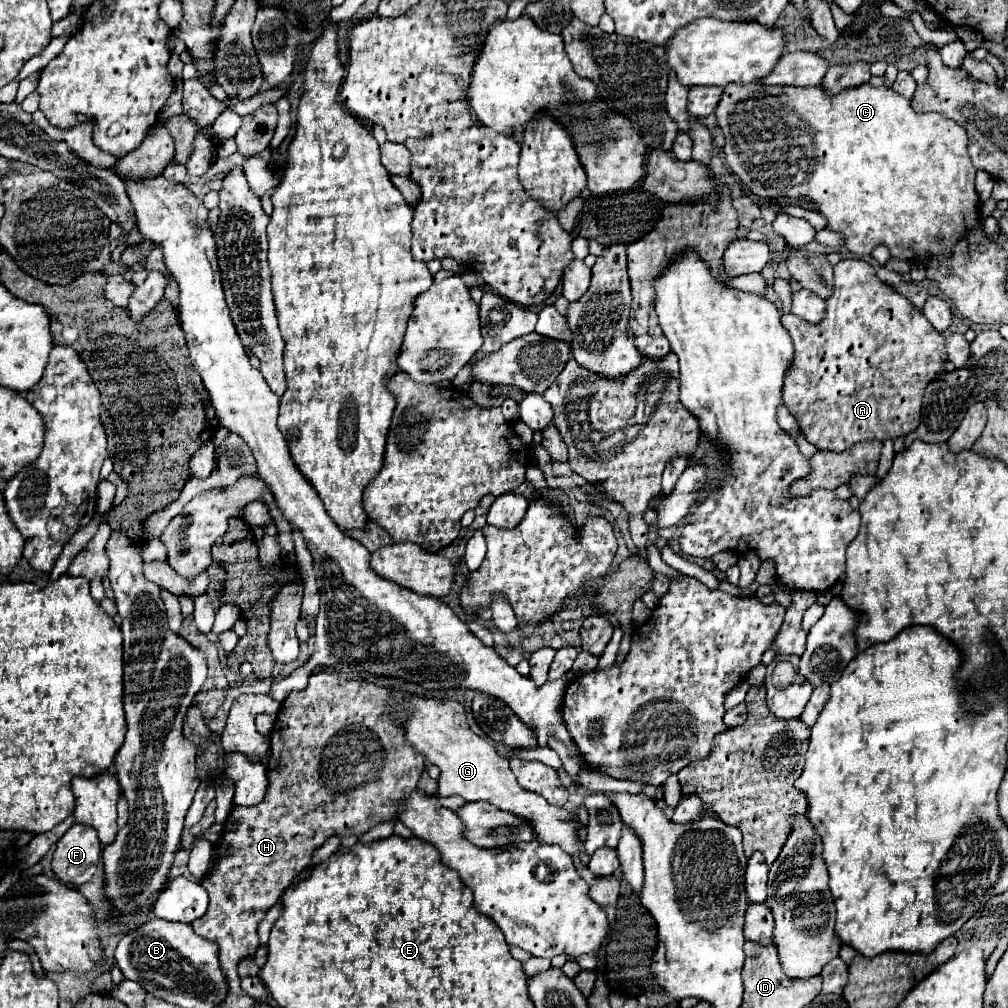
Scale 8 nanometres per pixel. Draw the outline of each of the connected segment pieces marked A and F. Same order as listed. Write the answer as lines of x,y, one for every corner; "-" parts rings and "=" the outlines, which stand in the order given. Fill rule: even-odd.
843,259
833,267
834,272
834,291
833,295
827,299
827,317
825,321
821,321
819,325
811,325
795,315
783,315
781,317
781,323
783,327
787,329
787,333
791,335
793,339
793,345
795,345
795,363
791,367
791,371
787,373
785,377
785,387
783,387
783,401
785,401
785,407
789,409
789,413
797,419
801,431
805,433
805,439
815,445
817,449
821,451
845,451
849,449
851,445
859,443
859,441
867,441
867,439
879,439
879,441
885,441
885,439
897,439
897,437
905,437
909,435
911,431
917,429
919,425
919,417
921,417
921,401
923,401
923,393
925,393
925,387
935,381
935,377
943,375
947,369
945,369
945,363
947,363
947,347
945,347
945,337
941,333
937,333
933,329
933,325
927,321
927,317
915,309
909,299
905,299
903,295
899,295
893,287
881,283
875,275
875,269
867,263
867,261
853,261
853,259
=
75,823
55,845
51,869
65,885
87,883
99,863
101,845
95,829

